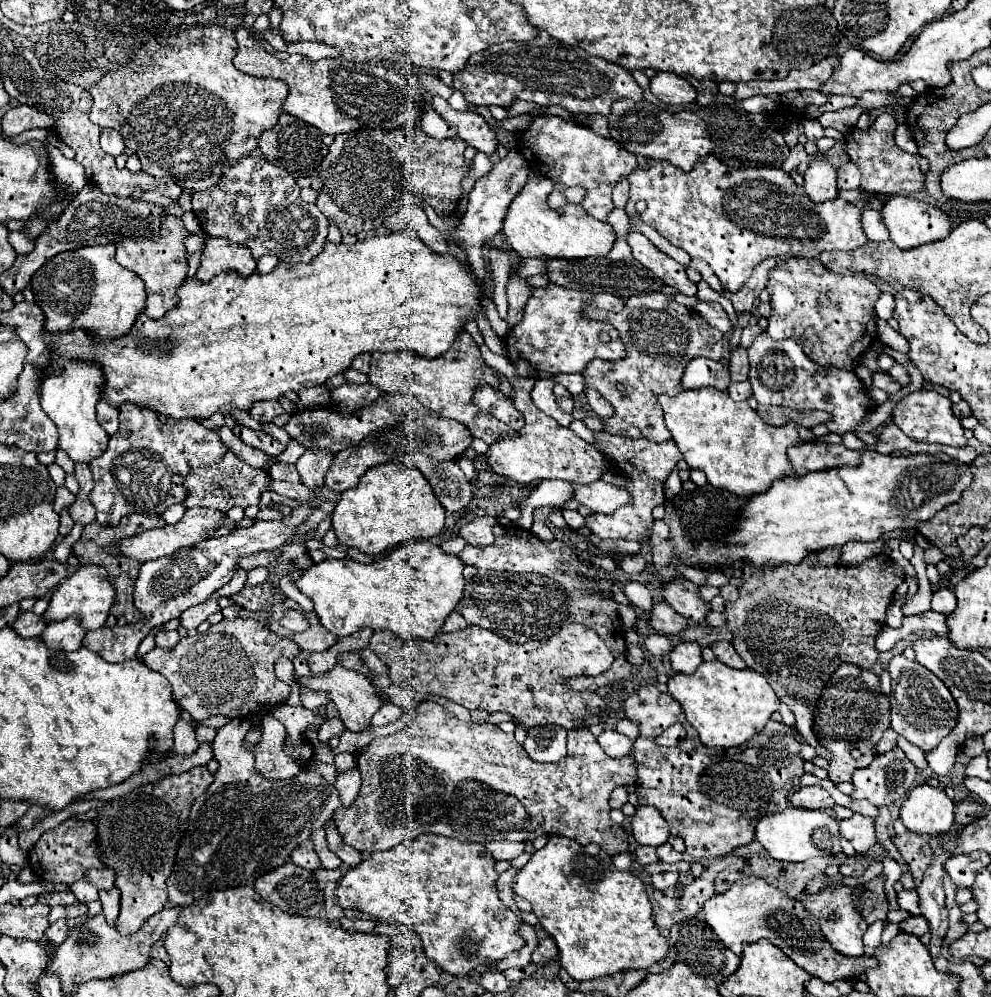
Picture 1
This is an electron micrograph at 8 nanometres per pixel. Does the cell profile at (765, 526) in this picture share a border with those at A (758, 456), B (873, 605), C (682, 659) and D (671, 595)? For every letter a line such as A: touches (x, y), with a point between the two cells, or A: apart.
A: touches (770, 484)
B: touches (778, 565)
C: apart
D: touches (669, 582)

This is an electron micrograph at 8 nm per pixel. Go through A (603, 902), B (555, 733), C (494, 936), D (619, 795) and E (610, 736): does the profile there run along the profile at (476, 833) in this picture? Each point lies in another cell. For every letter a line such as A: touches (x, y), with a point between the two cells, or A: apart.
A: touches (582, 844)
B: touches (544, 761)
C: touches (428, 834)
D: touches (611, 792)
E: touches (606, 753)

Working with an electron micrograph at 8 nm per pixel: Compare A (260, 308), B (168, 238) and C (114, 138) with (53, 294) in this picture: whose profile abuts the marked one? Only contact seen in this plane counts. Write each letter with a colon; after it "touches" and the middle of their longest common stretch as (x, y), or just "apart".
A: touches (91, 334)
B: touches (134, 272)
C: apart

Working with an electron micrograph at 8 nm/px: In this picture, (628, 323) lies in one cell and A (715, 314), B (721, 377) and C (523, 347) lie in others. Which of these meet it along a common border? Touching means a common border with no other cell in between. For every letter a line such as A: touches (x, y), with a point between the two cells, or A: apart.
A: touches (708, 322)
B: touches (687, 365)
C: touches (620, 340)

